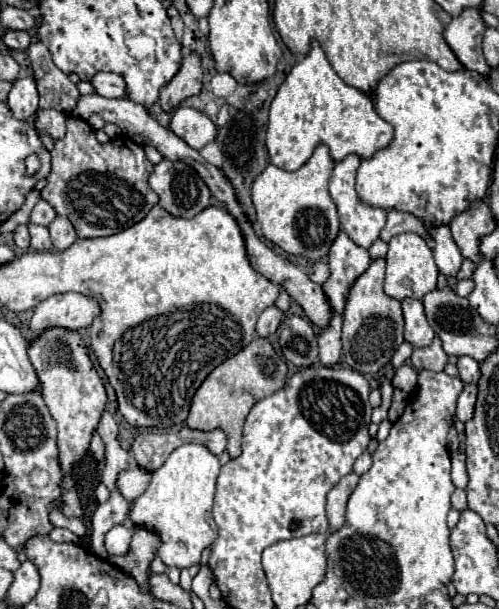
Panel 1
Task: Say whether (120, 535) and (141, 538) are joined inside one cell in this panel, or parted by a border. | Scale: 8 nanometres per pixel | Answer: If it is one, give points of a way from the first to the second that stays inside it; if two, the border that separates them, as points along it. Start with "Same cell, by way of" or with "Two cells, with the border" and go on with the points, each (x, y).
Two cells, with the border (109, 556), (124, 556), (128, 552), (133, 533), (132, 525)

